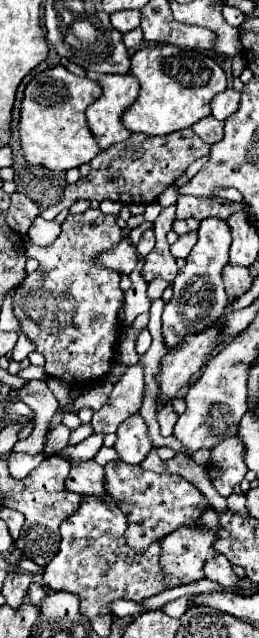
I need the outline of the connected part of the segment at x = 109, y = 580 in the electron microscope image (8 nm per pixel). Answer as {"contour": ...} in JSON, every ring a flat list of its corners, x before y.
{"contour":[[109,495,83,497,79,511,61,523,61,547,45,567,43,587,79,595,79,613,87,619,113,615,109,605,117,599,145,601,167,589,165,569,159,563,161,541,151,543,145,553,137,553,125,541,127,527,125,513]]}

